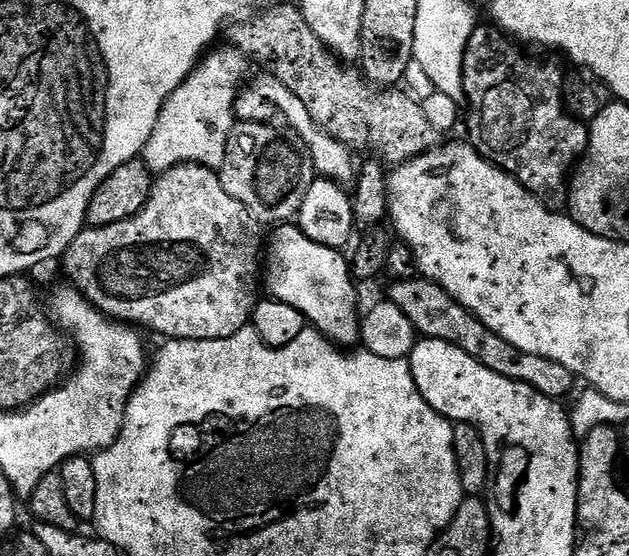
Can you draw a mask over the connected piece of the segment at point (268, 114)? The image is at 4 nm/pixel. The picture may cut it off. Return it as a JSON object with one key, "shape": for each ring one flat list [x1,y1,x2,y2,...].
{"shape":[[253,76,236,94,234,112,237,118,241,121,262,121,279,123,281,126,289,125,304,140,305,146,303,145,303,148,310,158,311,168,315,172,317,169,320,172,317,174,321,178,337,183,345,183,344,181,348,180,351,182,358,173,357,166,355,164,352,166,353,150,346,148,342,143,338,143,338,139,326,135,326,131,322,127,318,127,318,123,314,123,314,119,310,119,310,111,306,111,302,99,298,99,298,95,294,95,294,91,290,91,290,87,286,87,277,77,263,76,256,78]]}

